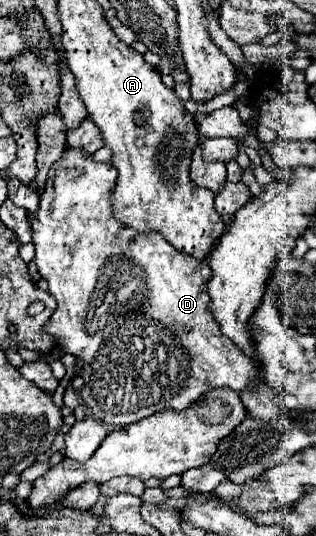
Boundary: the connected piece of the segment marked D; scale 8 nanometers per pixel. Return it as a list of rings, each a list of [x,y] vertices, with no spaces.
[[[66,146],[62,160],[58,160],[52,166],[52,172],[48,176],[48,182],[44,186],[44,190],[40,192],[40,206],[36,212],[30,214],[30,224],[32,224],[32,240],[36,246],[36,256],[34,256],[34,264],[38,266],[38,272],[42,274],[42,278],[48,280],[48,292],[56,298],[58,308],[52,314],[52,318],[46,324],[46,332],[50,332],[52,336],[58,338],[58,344],[70,352],[76,354],[78,358],[84,360],[84,388],[80,392],[84,404],[92,410],[94,418],[104,420],[108,424],[114,426],[128,426],[132,422],[138,422],[154,412],[162,412],[162,408],[174,408],[176,412],[186,410],[190,404],[194,404],[196,400],[200,400],[206,392],[214,390],[214,388],[230,388],[234,392],[240,394],[242,404],[248,410],[248,416],[256,418],[256,420],[276,420],[280,416],[284,416],[284,408],[282,408],[282,398],[278,392],[274,392],[268,384],[264,384],[264,380],[260,378],[260,370],[254,364],[254,360],[250,356],[246,356],[242,352],[242,348],[238,348],[228,336],[224,336],[218,328],[218,322],[214,320],[214,314],[210,312],[210,296],[208,296],[208,280],[212,276],[212,270],[208,264],[194,260],[192,256],[186,256],[182,252],[178,252],[166,238],[162,238],[162,234],[158,232],[134,232],[134,228],[126,228],[126,224],[122,224],[120,220],[114,218],[112,214],[112,190],[116,184],[116,168],[110,162],[96,162],[92,158],[92,154],[84,154],[84,150],[80,148],[70,148]]]

